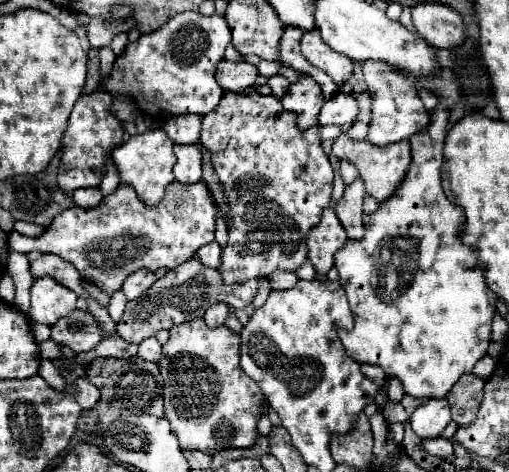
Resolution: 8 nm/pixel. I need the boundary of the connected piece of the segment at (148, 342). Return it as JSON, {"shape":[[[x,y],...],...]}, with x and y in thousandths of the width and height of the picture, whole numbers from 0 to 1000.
{"shape":[[[285,718],[285,727],[273,731],[273,756],[285,765],[312,769],[316,761],[316,727],[308,718]]]}

